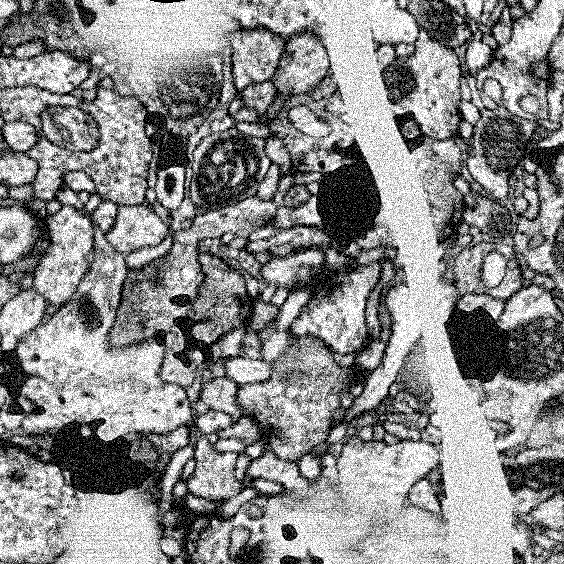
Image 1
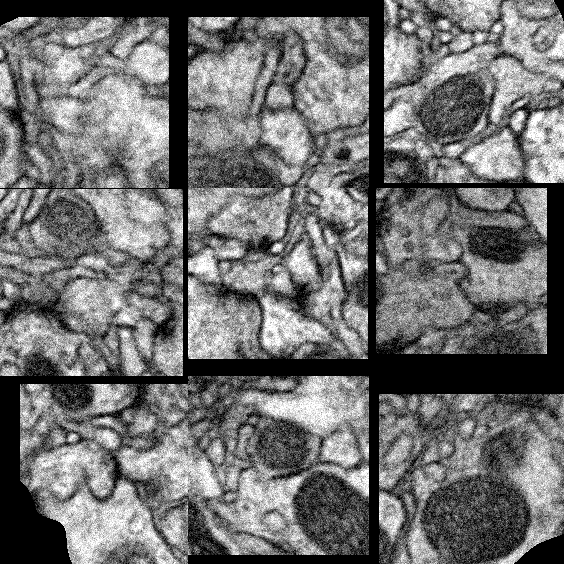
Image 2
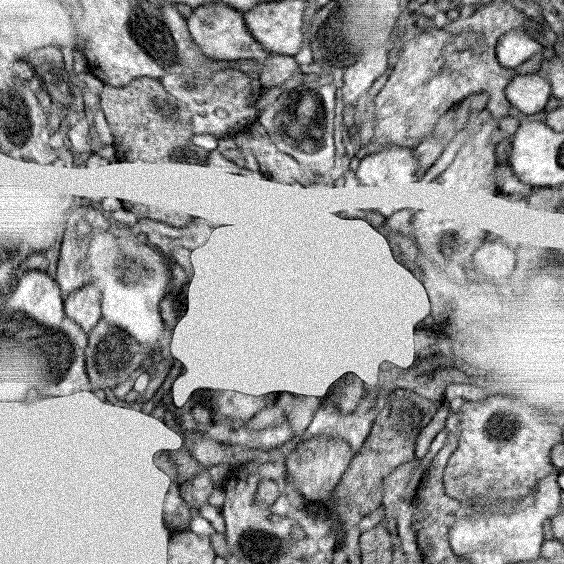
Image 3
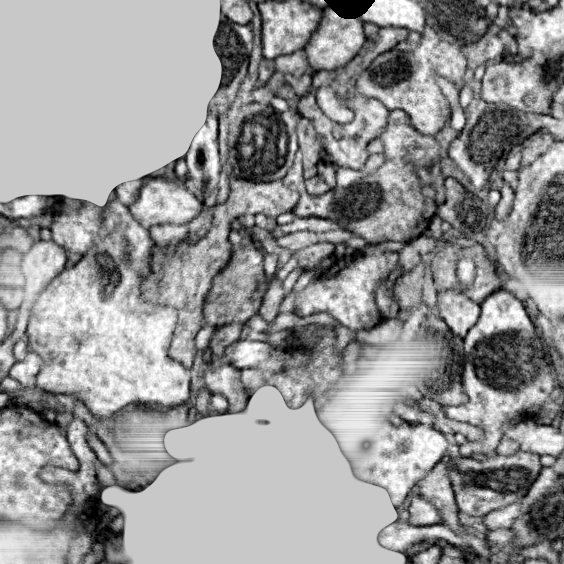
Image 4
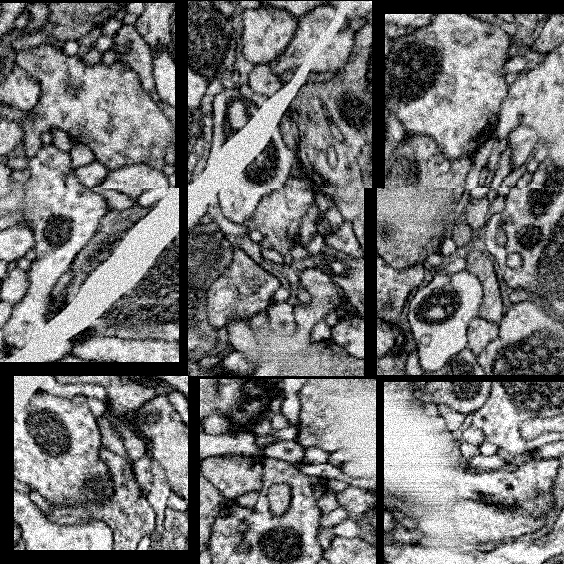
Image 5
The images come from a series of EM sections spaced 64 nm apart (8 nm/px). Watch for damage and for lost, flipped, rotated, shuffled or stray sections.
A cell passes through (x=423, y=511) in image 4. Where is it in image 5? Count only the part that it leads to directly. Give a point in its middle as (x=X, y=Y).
(x=477, y=523)

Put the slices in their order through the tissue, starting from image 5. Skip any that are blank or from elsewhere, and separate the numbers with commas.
5, 3, 2, 1, 4

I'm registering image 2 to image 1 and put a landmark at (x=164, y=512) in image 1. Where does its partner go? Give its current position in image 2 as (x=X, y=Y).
(x=39, y=270)

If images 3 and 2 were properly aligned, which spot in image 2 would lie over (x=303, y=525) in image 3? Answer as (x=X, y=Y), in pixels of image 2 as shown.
(x=44, y=336)

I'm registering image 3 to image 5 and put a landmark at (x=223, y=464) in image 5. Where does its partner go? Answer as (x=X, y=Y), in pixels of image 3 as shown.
(x=332, y=455)

